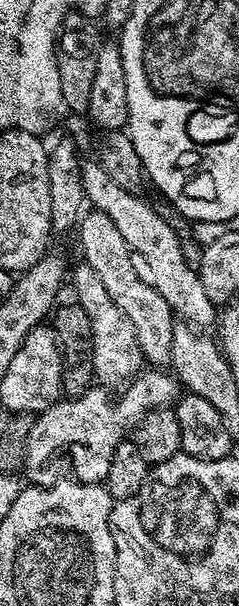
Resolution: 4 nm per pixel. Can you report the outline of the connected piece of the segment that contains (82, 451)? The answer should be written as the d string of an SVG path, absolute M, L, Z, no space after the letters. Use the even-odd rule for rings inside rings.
M146 370L134 377L138 383L138 388L134 388L127 383L124 388L124 394L119 400L110 401L111 393L102 386L92 386L84 394L63 398L58 403L53 404L48 410L37 413L33 417L26 443L26 459L24 461L25 471L30 471L31 481L39 485L46 486L59 479L60 473L50 465L50 460L58 460L61 456L67 456L71 460L70 468L73 479L81 480L84 484L102 484L108 474L108 466L112 466L112 454L116 454L118 444L127 439L129 430L137 428L138 424L146 415L157 408L165 408L173 405L175 401L170 397L170 384L166 384L166 379L171 373L166 370Z

